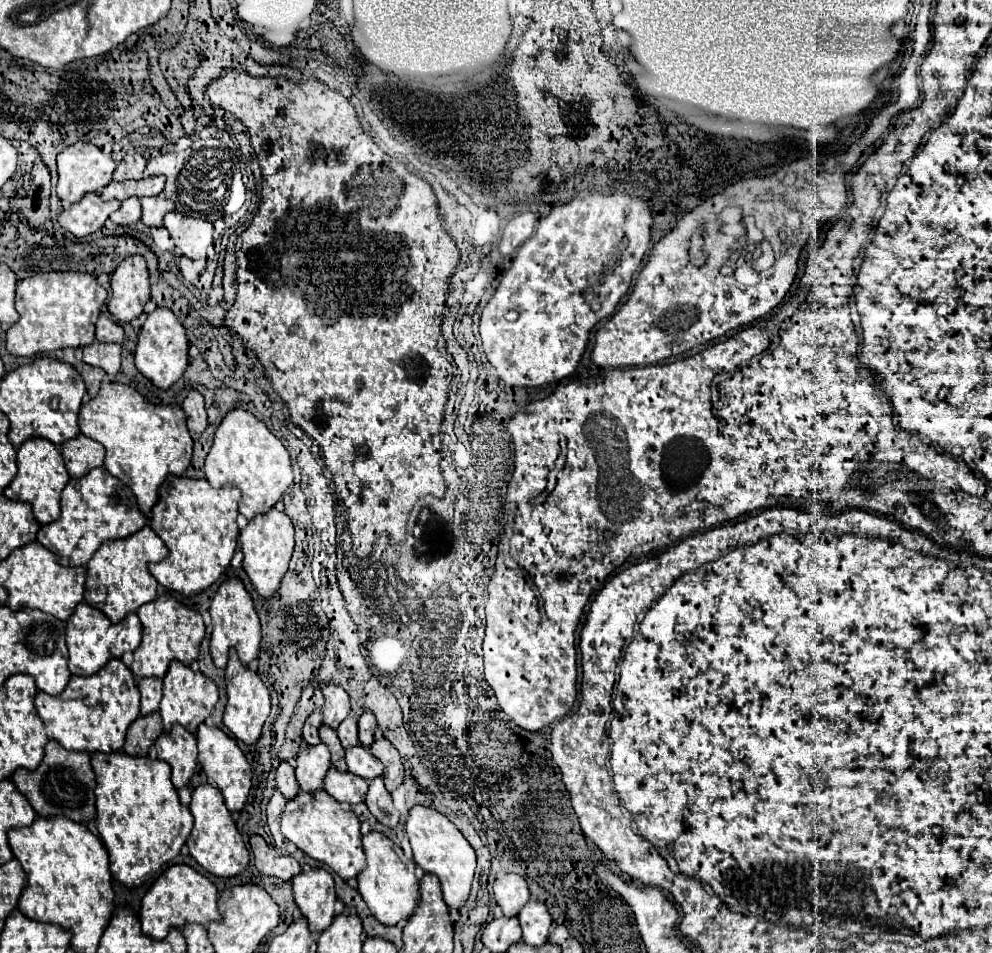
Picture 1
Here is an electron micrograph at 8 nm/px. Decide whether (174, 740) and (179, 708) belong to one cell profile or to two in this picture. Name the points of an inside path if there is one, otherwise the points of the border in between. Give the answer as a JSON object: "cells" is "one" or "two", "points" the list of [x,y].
{"cells":"two","points":[[165,733],[170,732],[174,724],[179,724],[180,726],[183,726],[184,728],[186,728],[186,730],[189,730],[192,734],[195,735]]}

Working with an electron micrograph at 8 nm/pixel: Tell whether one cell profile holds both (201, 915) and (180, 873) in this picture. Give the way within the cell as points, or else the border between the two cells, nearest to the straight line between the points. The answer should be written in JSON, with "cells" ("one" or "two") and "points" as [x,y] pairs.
{"cells":"one","points":[[184,906]]}

